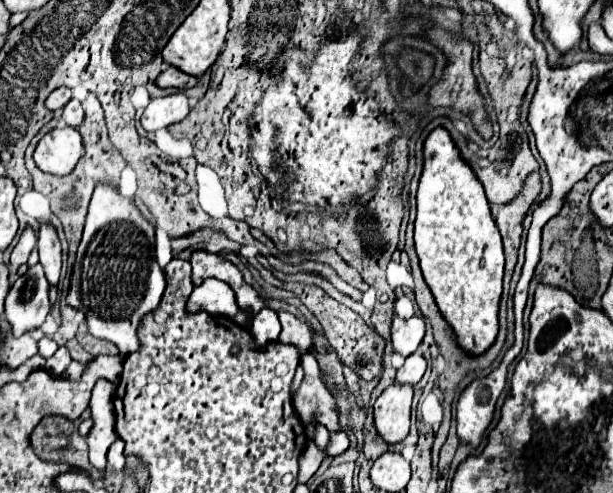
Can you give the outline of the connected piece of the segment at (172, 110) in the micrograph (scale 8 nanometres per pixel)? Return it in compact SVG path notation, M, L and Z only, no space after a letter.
M182 92L164 98L154 98L142 114L142 126L146 132L156 132L160 128L168 128L184 120L188 112L190 112L188 98Z

